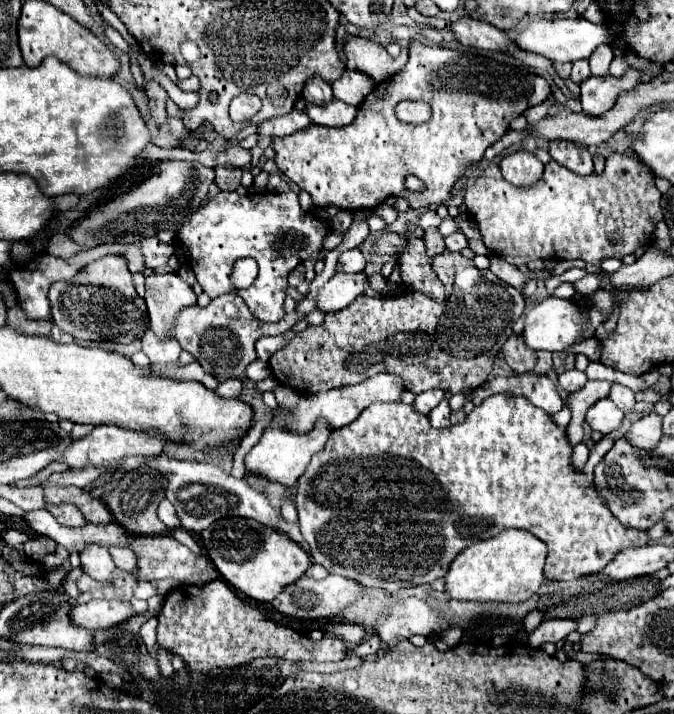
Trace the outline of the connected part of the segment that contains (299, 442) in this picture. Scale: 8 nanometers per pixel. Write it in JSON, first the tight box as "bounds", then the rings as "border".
{"bounds":[244,411,330,489],"border":[[[280,411],[278,415],[274,415],[272,423],[266,427],[260,441],[246,455],[244,463],[246,463],[246,469],[252,471],[254,475],[260,475],[260,477],[264,477],[272,483],[280,483],[280,485],[292,489],[296,479],[308,467],[312,455],[326,445],[326,439],[328,439],[330,431],[328,431],[328,427],[324,427],[324,423],[320,423],[320,427],[316,427],[316,431],[310,431],[308,435],[288,435],[288,431],[280,431],[276,427],[276,419],[280,419],[280,415],[288,415],[288,411]]]}

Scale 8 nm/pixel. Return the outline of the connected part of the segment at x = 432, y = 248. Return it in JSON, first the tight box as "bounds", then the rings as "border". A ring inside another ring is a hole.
{"bounds":[424,229,444,259],"border":[[[426,229],[424,243],[426,243],[426,251],[430,259],[438,257],[444,251],[444,237],[438,233],[438,229]]]}

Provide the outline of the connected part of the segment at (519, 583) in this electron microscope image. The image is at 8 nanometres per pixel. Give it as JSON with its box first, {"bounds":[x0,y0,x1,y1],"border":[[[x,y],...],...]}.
{"bounds":[446,529,546,603],"border":[[[506,529],[502,533],[498,533],[496,537],[478,541],[470,547],[466,547],[462,553],[456,555],[456,559],[452,561],[448,573],[446,573],[446,593],[452,599],[460,599],[460,601],[482,601],[482,603],[522,603],[526,599],[530,599],[538,587],[544,583],[544,559],[546,559],[546,547],[544,543],[540,543],[540,539],[536,539],[532,533],[526,531],[516,531],[516,529]]]}

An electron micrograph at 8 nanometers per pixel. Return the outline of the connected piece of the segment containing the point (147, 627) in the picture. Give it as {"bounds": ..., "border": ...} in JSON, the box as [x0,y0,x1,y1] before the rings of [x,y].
{"bounds":[140,617,156,655],"border":[[[150,617],[142,627],[140,627],[140,637],[144,645],[148,647],[150,655],[156,655],[156,617]]]}

